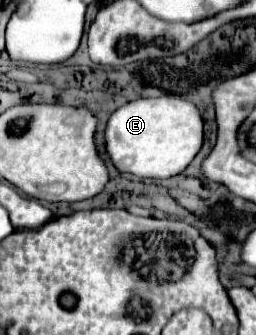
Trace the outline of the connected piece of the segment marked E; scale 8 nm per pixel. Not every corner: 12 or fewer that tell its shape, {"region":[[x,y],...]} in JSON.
{"region":[[177,95],[109,117],[121,173],[167,179],[201,151],[203,117]]}

